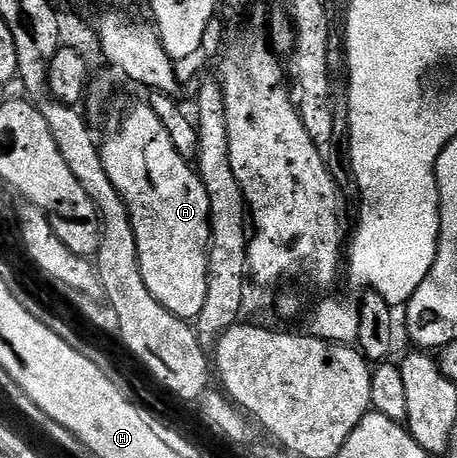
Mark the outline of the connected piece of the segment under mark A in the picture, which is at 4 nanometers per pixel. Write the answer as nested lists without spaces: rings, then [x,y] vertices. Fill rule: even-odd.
[[[141,103],[126,113],[115,133],[101,142],[104,171],[124,199],[148,291],[169,313],[190,323],[208,299],[210,204],[195,166],[180,155],[152,107]]]

